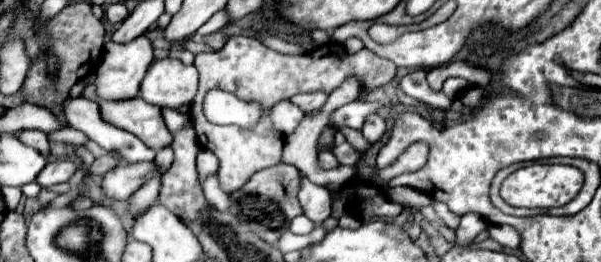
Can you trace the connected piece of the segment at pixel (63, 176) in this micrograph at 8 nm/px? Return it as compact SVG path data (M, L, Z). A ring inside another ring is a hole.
M57 159L57 161L51 161L45 165L45 169L37 175L37 183L41 187L51 187L51 185L57 185L57 183L65 183L71 179L71 175L77 171L77 165L73 161L65 161L65 159Z

